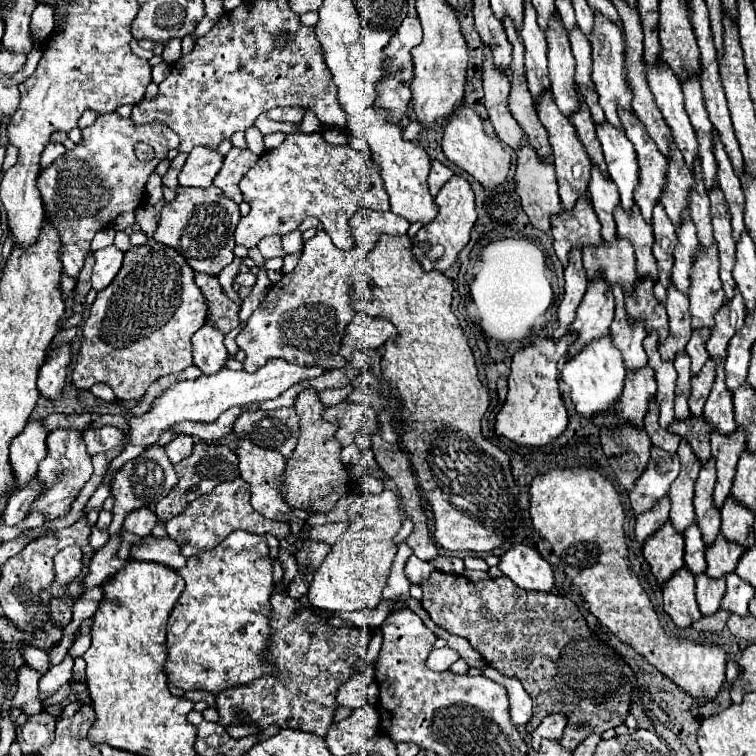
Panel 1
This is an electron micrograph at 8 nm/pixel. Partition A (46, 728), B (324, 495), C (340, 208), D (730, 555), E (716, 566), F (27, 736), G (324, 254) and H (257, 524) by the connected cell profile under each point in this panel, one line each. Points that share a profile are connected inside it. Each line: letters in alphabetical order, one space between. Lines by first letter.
A F
B
C
D E
G
H

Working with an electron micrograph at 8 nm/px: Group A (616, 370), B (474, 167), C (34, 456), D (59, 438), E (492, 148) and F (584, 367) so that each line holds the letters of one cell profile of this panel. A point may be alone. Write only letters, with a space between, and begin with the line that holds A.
A F
B E
C
D

